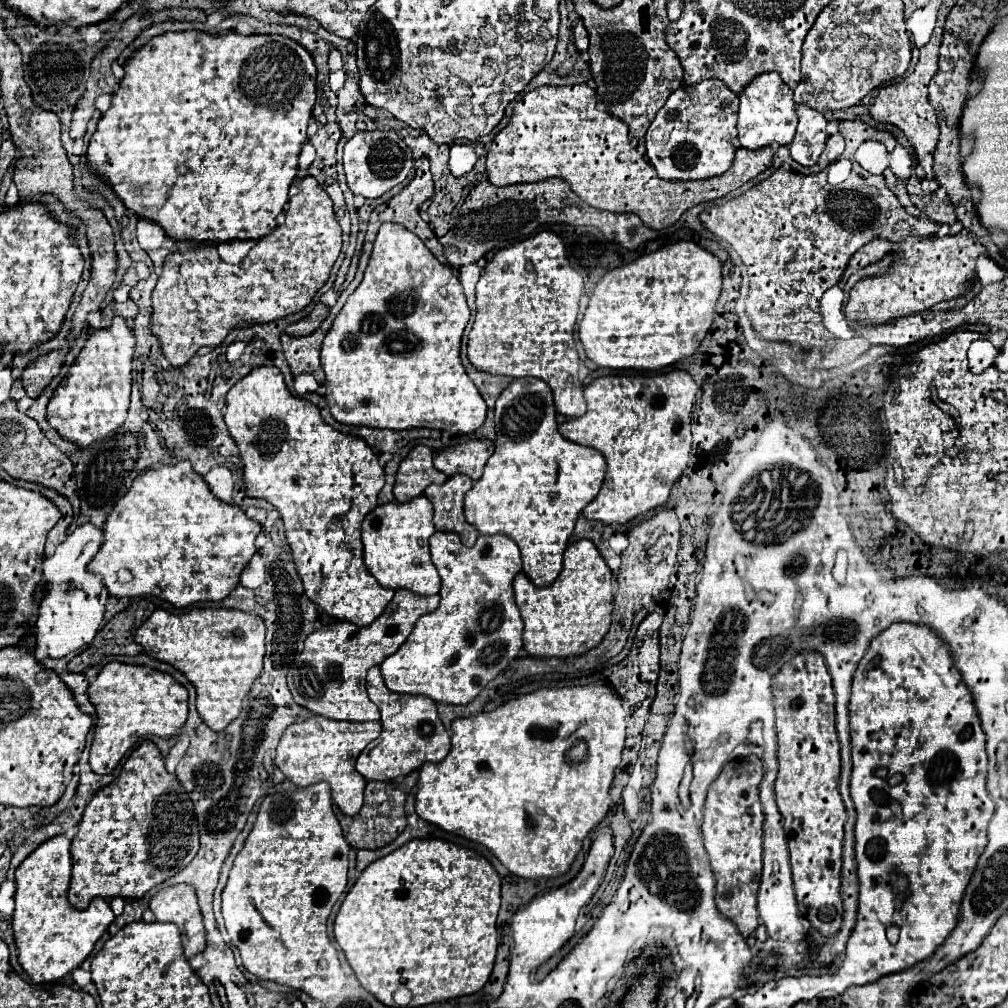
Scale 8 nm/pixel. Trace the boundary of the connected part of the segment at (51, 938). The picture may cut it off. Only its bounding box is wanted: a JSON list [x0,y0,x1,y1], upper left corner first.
[12,835,114,985]

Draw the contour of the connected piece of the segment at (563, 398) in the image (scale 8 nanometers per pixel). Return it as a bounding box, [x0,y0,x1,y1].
[468,231,586,417]

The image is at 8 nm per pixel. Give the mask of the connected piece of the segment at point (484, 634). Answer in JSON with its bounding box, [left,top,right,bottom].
[380,531,524,705]

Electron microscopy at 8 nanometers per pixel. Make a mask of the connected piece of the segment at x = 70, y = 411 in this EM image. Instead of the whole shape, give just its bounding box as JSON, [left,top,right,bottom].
[48,317,136,447]

